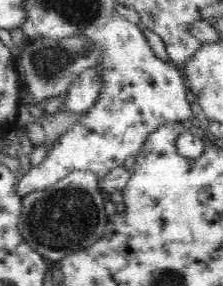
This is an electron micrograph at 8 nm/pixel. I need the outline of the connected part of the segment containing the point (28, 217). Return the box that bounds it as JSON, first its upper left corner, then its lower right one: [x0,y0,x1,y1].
[18,171,109,263]

